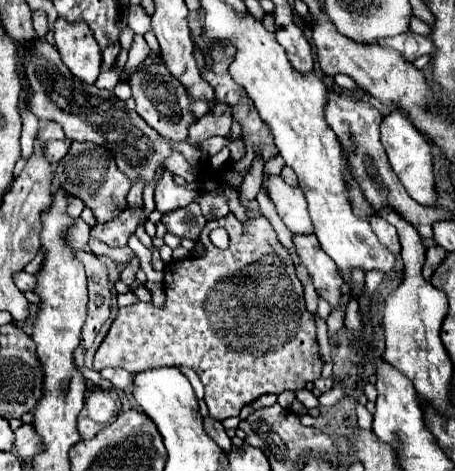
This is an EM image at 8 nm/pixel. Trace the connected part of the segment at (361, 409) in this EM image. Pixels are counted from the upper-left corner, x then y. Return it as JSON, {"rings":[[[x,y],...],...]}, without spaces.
{"rings":[[[357,404],[356,407],[357,422],[360,428],[371,430],[373,423],[373,415],[366,409],[365,406]]]}

